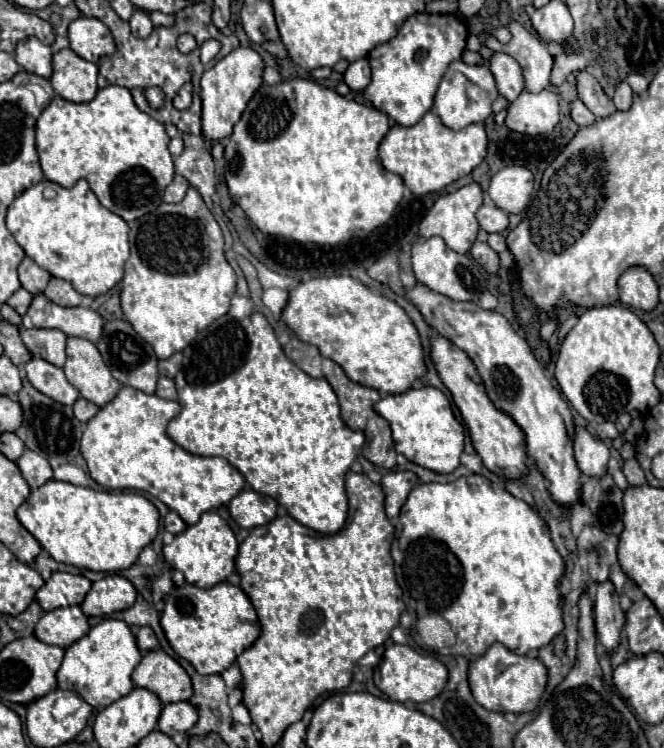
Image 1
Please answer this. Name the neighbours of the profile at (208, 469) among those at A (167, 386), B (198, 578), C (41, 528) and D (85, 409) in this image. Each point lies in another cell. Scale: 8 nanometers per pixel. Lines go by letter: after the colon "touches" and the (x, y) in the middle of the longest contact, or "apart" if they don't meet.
A: touches (164, 398)
B: touches (201, 515)
C: touches (123, 490)
D: touches (92, 416)

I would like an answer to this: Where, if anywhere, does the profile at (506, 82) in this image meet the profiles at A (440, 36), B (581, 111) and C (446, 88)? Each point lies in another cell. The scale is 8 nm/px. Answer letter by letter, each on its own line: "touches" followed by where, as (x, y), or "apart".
A: apart
B: apart
C: touches (492, 73)

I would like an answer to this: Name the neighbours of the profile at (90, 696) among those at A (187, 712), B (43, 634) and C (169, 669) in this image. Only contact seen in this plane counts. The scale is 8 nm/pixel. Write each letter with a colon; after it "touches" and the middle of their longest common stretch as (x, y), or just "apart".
A: apart
B: touches (78, 639)
C: touches (134, 670)

